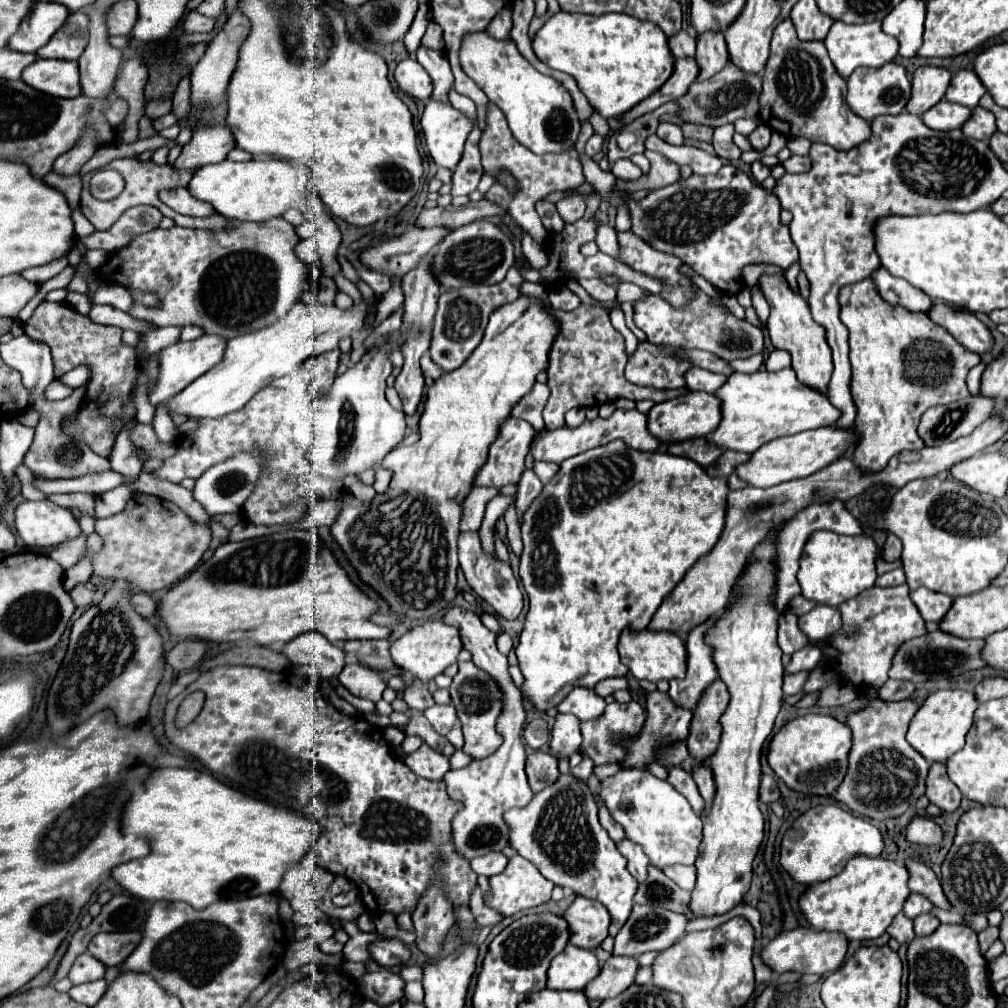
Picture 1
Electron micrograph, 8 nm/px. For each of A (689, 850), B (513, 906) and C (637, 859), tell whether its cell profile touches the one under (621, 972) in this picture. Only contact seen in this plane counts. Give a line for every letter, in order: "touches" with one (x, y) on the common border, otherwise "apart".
A: apart
B: apart
C: apart

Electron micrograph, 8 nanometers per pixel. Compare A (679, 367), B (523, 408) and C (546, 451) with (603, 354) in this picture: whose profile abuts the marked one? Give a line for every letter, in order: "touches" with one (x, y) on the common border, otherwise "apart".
A: touches (645, 385)
B: touches (545, 405)
C: touches (554, 428)

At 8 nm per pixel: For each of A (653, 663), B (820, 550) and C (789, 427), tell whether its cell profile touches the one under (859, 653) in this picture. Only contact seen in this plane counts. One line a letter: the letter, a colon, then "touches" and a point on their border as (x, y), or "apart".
A: apart
B: touches (857, 595)
C: apart

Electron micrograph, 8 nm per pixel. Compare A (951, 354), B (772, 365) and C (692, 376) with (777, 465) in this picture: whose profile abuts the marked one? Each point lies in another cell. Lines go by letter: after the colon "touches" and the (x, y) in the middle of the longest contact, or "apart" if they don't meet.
A: touches (856, 439)
B: apart
C: apart

